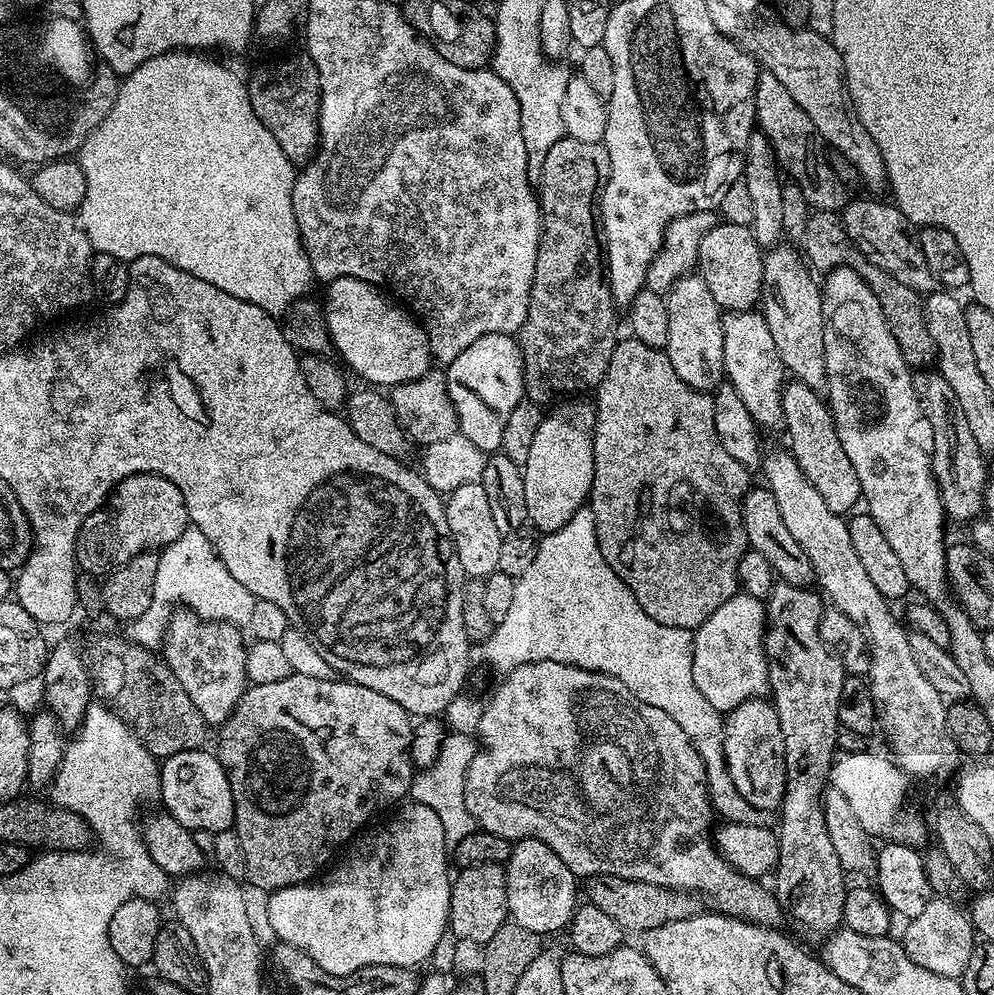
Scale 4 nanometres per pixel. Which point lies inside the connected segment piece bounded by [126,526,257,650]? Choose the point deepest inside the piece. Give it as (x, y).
(190, 574)

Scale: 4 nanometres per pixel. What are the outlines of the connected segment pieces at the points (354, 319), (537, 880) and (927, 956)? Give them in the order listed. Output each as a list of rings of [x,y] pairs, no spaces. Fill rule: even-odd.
[[[349,276],[331,281],[327,288],[328,293],[322,296],[326,326],[332,339],[335,355],[340,355],[348,363],[349,373],[350,371],[357,372],[364,379],[361,381],[372,386],[384,386],[380,384],[391,386],[417,380],[422,374],[430,371],[434,364],[434,357],[430,350],[428,336],[424,332],[424,326],[413,319],[399,303],[389,299],[379,287]]]
[[[518,840],[504,868],[506,874],[506,898],[509,917],[518,926],[534,930],[541,938],[547,932],[563,933],[572,923],[572,914],[578,907],[576,884],[578,877],[568,869],[566,862],[541,840]]]
[[[934,896],[928,900],[925,909],[911,917],[905,924],[902,943],[904,949],[918,966],[943,977],[961,979],[969,965],[970,954],[976,945],[976,931],[971,919],[959,909],[960,906],[951,900]]]

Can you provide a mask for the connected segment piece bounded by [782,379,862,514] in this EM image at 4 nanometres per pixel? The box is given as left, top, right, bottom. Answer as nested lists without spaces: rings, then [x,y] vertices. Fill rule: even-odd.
[[[793,379],[784,385],[782,414],[783,431],[788,431],[787,447],[798,462],[802,474],[806,474],[810,486],[818,490],[830,510],[841,514],[851,513],[855,509],[852,507],[859,505],[862,500],[858,474],[854,474],[854,466],[850,463],[846,450],[842,450],[842,442],[838,442],[838,430],[834,426],[834,418],[825,397],[800,380]]]

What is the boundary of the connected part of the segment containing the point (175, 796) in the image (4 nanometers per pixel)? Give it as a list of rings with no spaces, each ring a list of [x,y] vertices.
[[[195,748],[164,760],[160,764],[159,799],[164,800],[163,811],[196,834],[227,832],[236,822],[228,775],[220,765],[220,759],[208,750]]]

